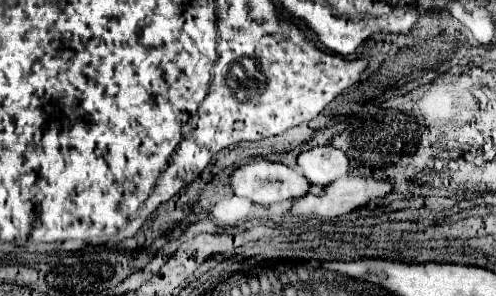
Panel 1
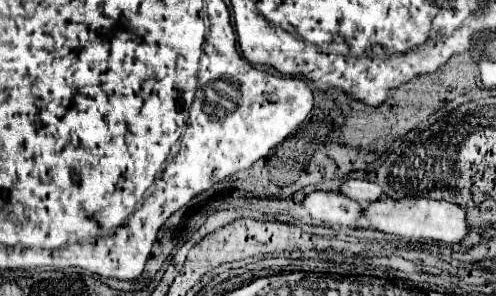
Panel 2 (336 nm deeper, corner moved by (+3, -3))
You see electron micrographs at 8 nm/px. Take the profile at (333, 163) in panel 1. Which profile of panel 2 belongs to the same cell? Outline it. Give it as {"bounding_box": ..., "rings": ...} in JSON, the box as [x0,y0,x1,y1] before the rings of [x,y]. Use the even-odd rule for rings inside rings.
{"bounding_box":[340,178,384,204],"rings":[[[348,178],[342,186],[340,186],[340,192],[360,204],[370,204],[370,202],[376,202],[384,196],[382,188],[374,182],[368,182],[368,180],[354,180],[354,178]]]}

